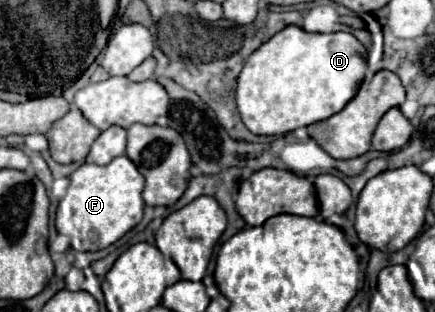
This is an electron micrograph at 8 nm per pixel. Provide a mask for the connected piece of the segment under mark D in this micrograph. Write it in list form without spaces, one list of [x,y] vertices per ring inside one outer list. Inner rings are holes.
[[[286,26],[264,42],[244,64],[236,104],[246,128],[254,134],[284,136],[340,112],[358,92],[366,74],[366,48],[350,32],[310,34]]]

